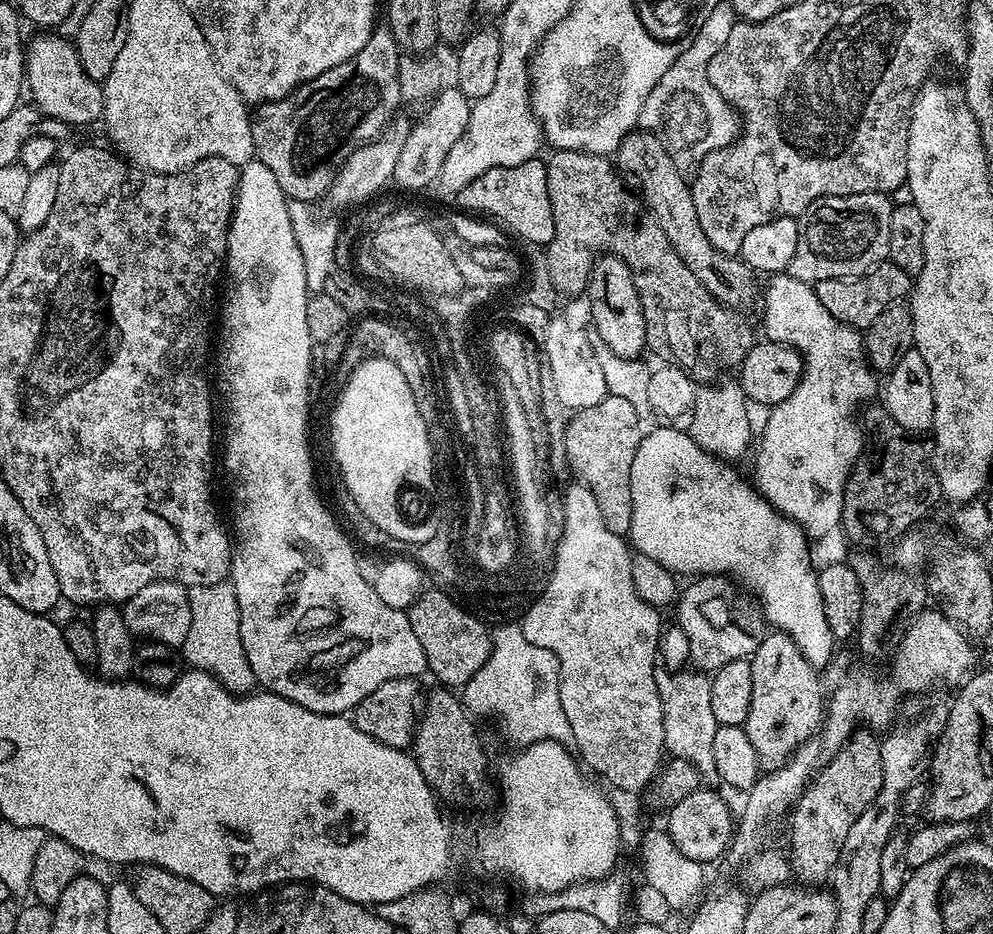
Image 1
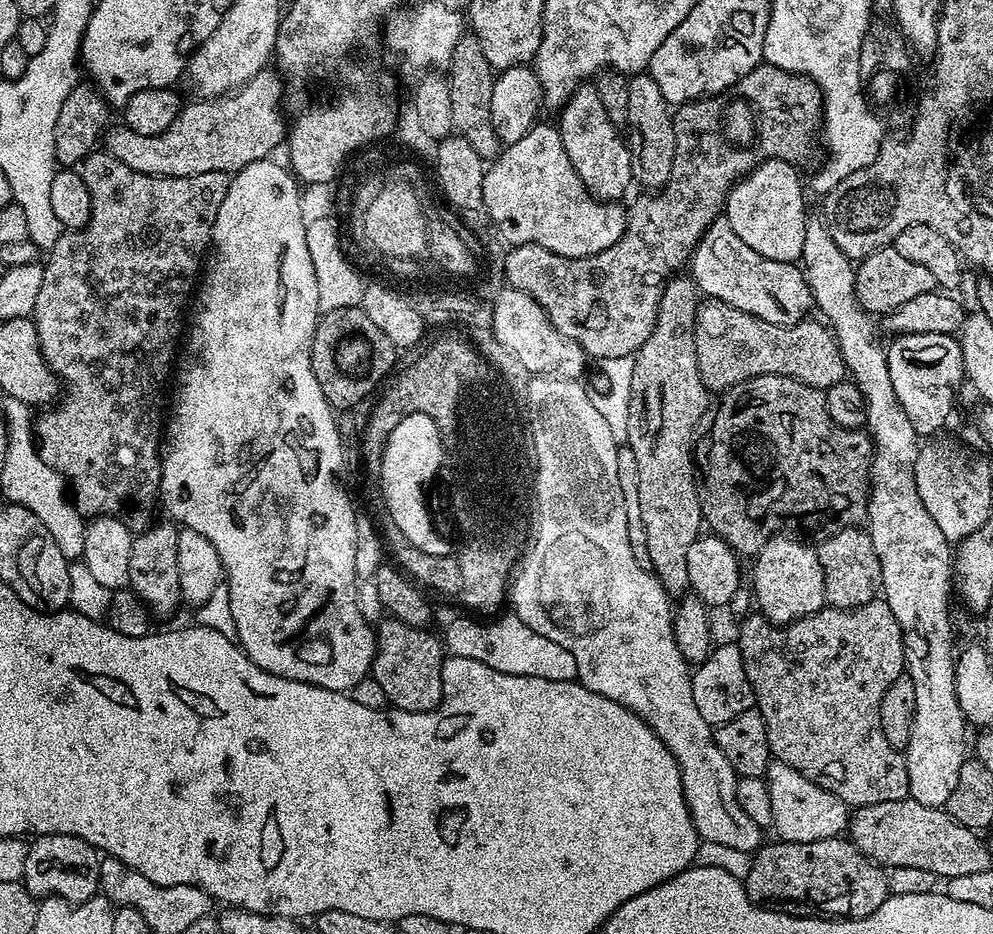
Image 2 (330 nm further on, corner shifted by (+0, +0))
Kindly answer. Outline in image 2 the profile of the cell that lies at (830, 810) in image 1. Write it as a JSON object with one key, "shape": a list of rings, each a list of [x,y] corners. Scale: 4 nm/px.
{"shape":[[[880,598],[874,599],[866,605],[858,605],[857,608],[844,609],[825,606],[819,612],[810,614],[806,618],[781,625],[773,624],[763,614],[755,615],[748,616],[741,622],[738,647],[742,654],[742,666],[746,666],[746,678],[750,678],[755,707],[759,708],[762,718],[766,722],[766,738],[770,742],[773,757],[786,762],[786,766],[794,766],[794,770],[798,770],[798,774],[810,778],[810,782],[822,786],[822,790],[830,790],[830,794],[834,794],[843,804],[847,804],[853,809],[865,808],[878,802],[898,802],[909,799],[904,753],[901,749],[890,746],[890,742],[886,742],[886,734],[882,734],[880,725],[882,694],[886,694],[886,690],[890,686],[890,682],[894,682],[894,678],[905,675],[904,635],[898,626],[898,618],[894,618],[894,614],[890,614],[890,606]]]}

